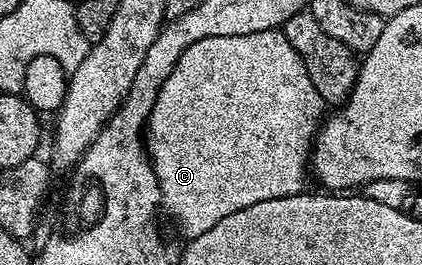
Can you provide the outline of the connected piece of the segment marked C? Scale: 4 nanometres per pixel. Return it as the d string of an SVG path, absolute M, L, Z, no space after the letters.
M272 28L255 34L203 38L187 46L175 62L175 70L163 82L147 125L149 159L157 175L164 211L173 215L185 238L192 238L207 234L215 222L223 222L235 210L306 191L305 172L307 176L313 138L326 112L324 98L315 90L303 58L295 54L295 46L287 42L284 31Z

